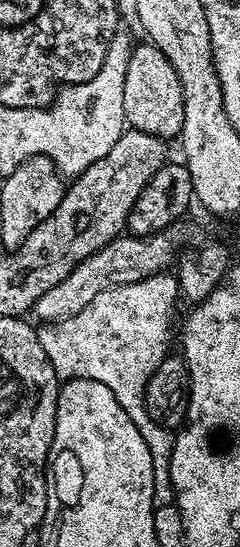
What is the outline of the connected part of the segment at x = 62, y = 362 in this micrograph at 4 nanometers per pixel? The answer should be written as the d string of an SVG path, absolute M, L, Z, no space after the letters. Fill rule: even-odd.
M169 271L158 272L155 276L144 278L140 282L132 282L128 286L113 288L102 292L80 314L67 320L59 320L53 329L54 336L42 336L44 354L48 354L48 362L56 370L59 381L91 380L104 382L112 394L116 394L116 402L124 406L124 414L136 422L136 430L140 430L140 438L148 442L148 454L152 454L152 474L154 475L155 505L169 504L174 500L174 487L170 481L170 459L174 449L175 433L164 424L157 424L146 409L146 386L148 378L160 366L160 362L168 354L166 343L170 340L170 314L174 310L174 303L180 300L177 275Z

